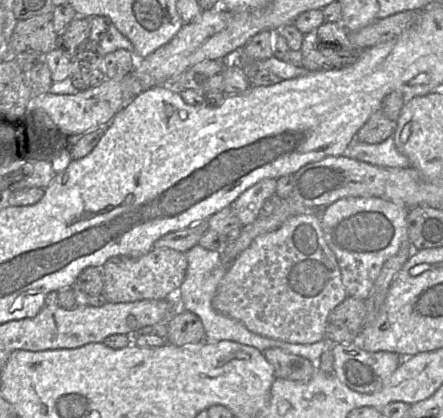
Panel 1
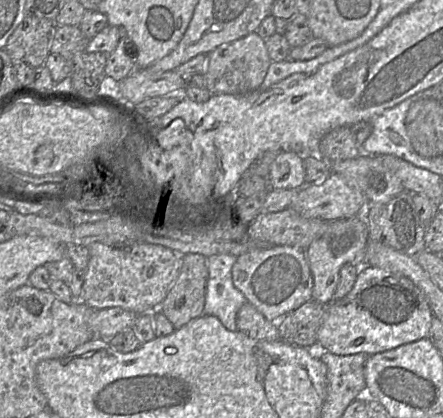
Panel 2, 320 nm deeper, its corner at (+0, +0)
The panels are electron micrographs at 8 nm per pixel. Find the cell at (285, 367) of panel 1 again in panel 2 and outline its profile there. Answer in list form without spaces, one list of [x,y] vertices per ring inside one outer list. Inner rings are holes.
[[[246,302],[238,311],[236,325],[239,332],[254,340],[281,340],[277,324],[267,320],[252,304]]]

